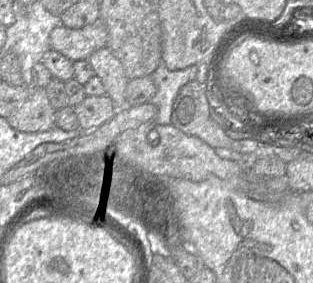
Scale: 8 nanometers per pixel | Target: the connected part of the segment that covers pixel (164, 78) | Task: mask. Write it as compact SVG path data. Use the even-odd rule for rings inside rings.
M163 63L150 75L157 92L150 102L158 108L156 117L152 120L160 125L171 124L172 107L180 89L187 83L196 80L197 65L171 71Z

